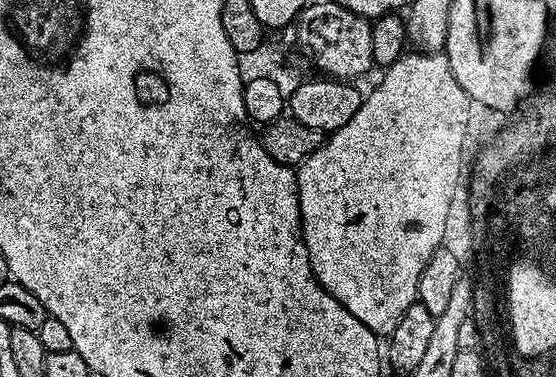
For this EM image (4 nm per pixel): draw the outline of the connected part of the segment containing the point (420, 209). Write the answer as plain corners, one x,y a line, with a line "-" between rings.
418,51
404,52
394,63
386,66
383,78
379,86
370,94
366,94
361,107
357,107
357,115
345,123
335,133
330,134
319,146
313,155
303,160
303,164
297,169
297,184
299,187
299,220
303,227
303,242
309,251
309,263
313,267
313,275
353,315
353,319
361,319
369,331
373,331
380,338
390,338
391,332
397,327
401,315
409,311
411,305
416,304
419,295
419,280
421,271
429,263
429,259
440,248
442,235
444,234
445,215
448,214
449,201
453,196
453,189
461,184
462,175
465,173
465,164
462,161
462,140
465,134
465,123
468,118
468,108
471,101
465,95
461,83
453,79
453,71
449,67
447,54
440,51
435,53
423,53

